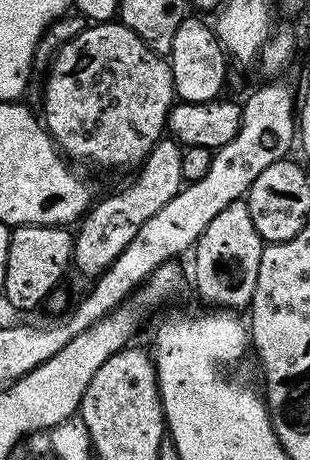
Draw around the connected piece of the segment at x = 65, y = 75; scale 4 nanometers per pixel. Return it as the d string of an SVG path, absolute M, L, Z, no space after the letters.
M118 20L88 24L57 50L45 76L41 120L56 149L76 166L92 165L95 169L142 166L149 151L164 136L168 128L167 117L177 101L168 58L154 53Z

